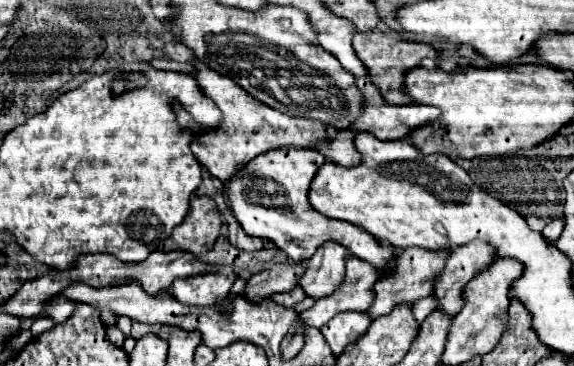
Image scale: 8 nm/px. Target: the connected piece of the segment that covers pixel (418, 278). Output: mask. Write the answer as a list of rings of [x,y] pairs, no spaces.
[[[407,248],[403,250],[403,254],[397,258],[397,266],[395,270],[391,270],[387,276],[383,276],[373,292],[375,292],[375,304],[371,304],[371,308],[367,310],[367,316],[371,320],[377,320],[379,316],[389,314],[395,306],[399,304],[413,304],[425,296],[431,296],[431,284],[433,278],[443,270],[443,264],[447,260],[449,252],[429,252],[423,248]]]

